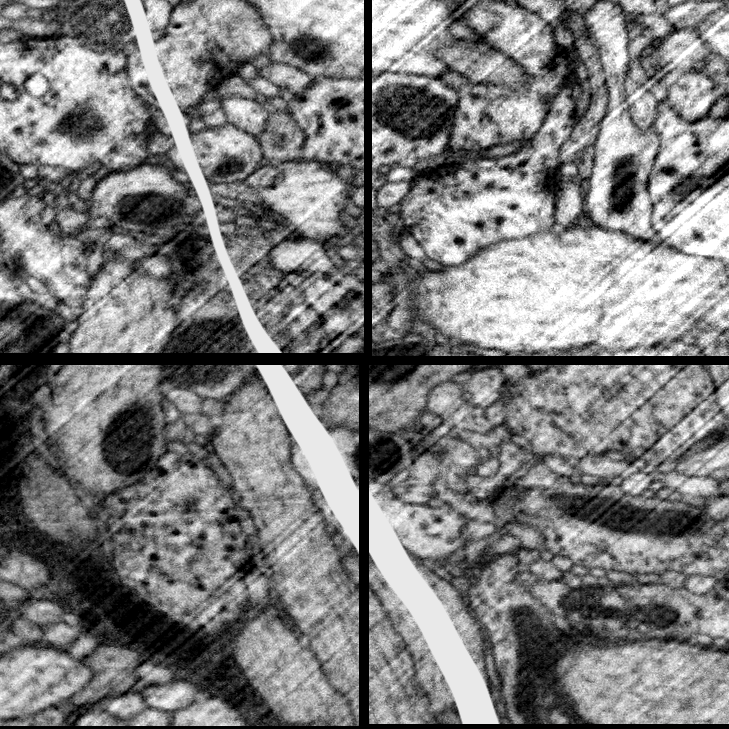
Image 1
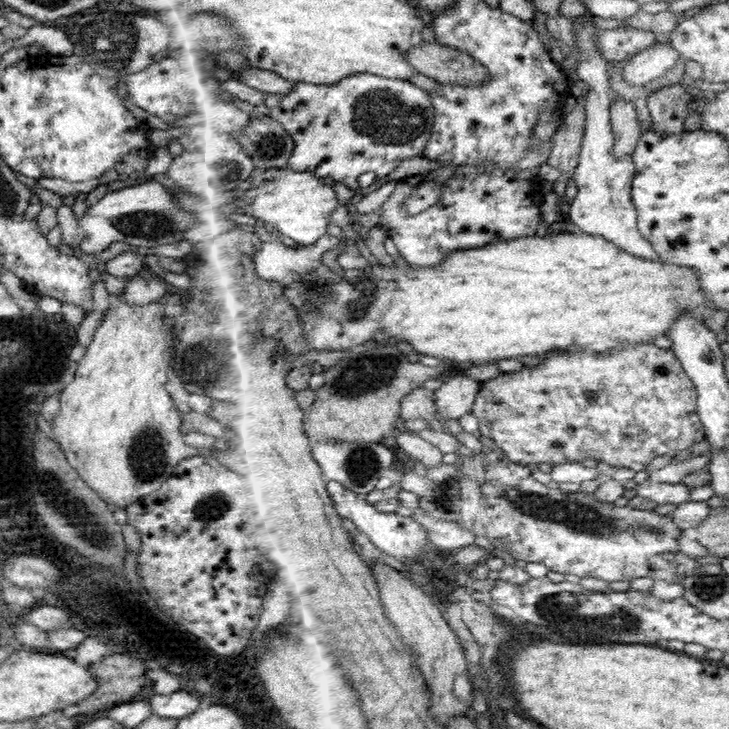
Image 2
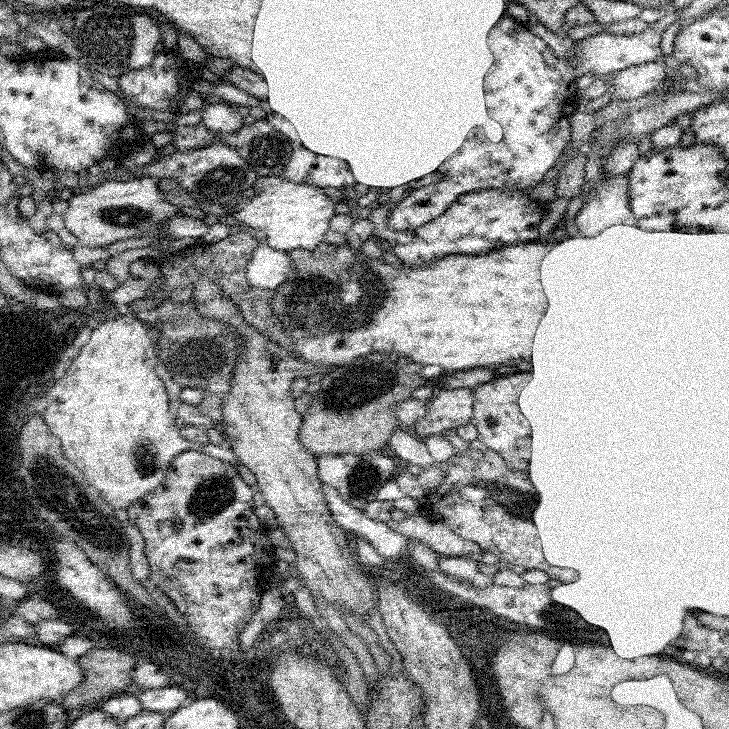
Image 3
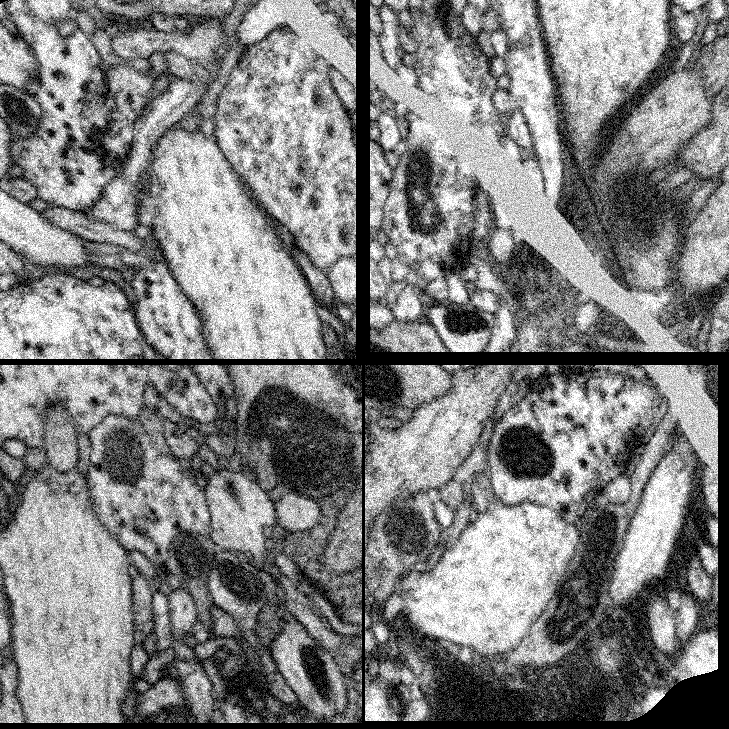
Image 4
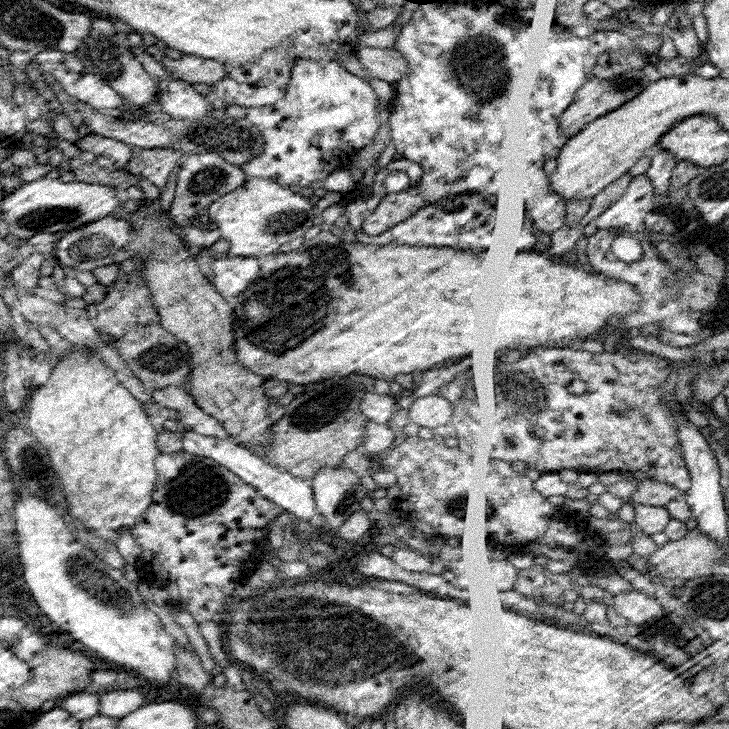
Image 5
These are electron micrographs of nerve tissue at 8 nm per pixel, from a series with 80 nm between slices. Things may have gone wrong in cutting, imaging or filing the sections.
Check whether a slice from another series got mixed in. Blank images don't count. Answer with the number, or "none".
none

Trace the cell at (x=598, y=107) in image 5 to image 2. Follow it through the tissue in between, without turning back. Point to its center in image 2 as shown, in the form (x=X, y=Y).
(x=657, y=60)

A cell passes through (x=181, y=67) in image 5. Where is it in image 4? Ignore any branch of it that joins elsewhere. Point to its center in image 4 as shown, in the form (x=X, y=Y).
(x=142, y=593)

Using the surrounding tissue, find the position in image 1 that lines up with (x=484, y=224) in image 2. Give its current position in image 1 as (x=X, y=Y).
(x=502, y=218)

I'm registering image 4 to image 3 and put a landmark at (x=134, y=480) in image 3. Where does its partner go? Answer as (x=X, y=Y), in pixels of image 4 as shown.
(x=540, y=532)

